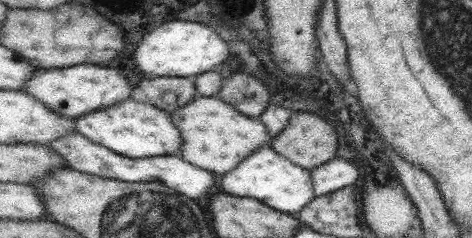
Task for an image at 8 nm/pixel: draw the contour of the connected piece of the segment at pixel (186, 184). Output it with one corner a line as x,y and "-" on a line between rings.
70,131
67,135
60,137
54,143
50,143
57,153
67,158
67,166
74,170
81,170
99,177
114,179
117,181
143,181
143,183
151,183
151,181
159,181
165,185
171,185
171,189
175,189
184,196
191,199
199,199
199,197
210,196
215,191
215,175
211,170
200,168
191,162
183,159
180,155
171,157
147,157
147,159
131,159
121,156
108,147
91,143
87,137
76,131

